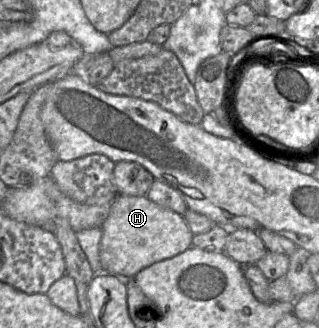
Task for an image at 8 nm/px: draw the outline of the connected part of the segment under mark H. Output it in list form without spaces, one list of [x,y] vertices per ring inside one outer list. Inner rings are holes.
[[[117,195],[101,229],[99,257],[102,273],[124,280],[133,279],[142,269],[192,246],[193,234],[183,216],[157,205],[146,196]]]

